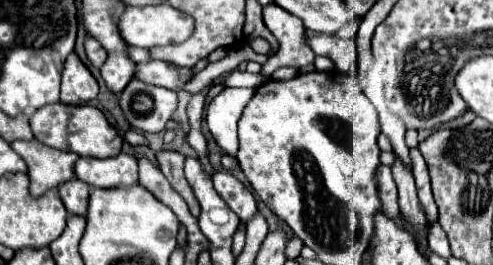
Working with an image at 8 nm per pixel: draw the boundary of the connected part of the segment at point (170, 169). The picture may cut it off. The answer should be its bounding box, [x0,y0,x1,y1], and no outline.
[157,151,199,217]

